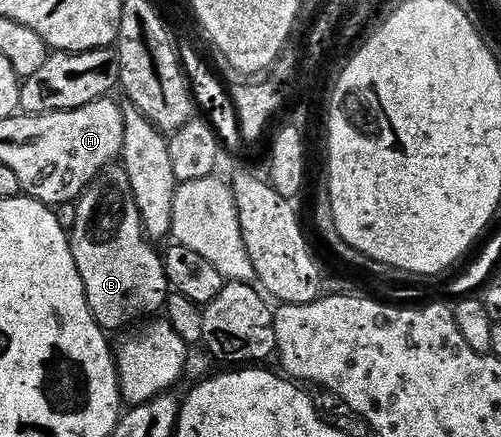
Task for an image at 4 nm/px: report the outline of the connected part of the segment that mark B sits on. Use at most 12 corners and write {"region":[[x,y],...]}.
{"region":[[121,163],[78,198],[70,255],[103,329],[165,310]]}

